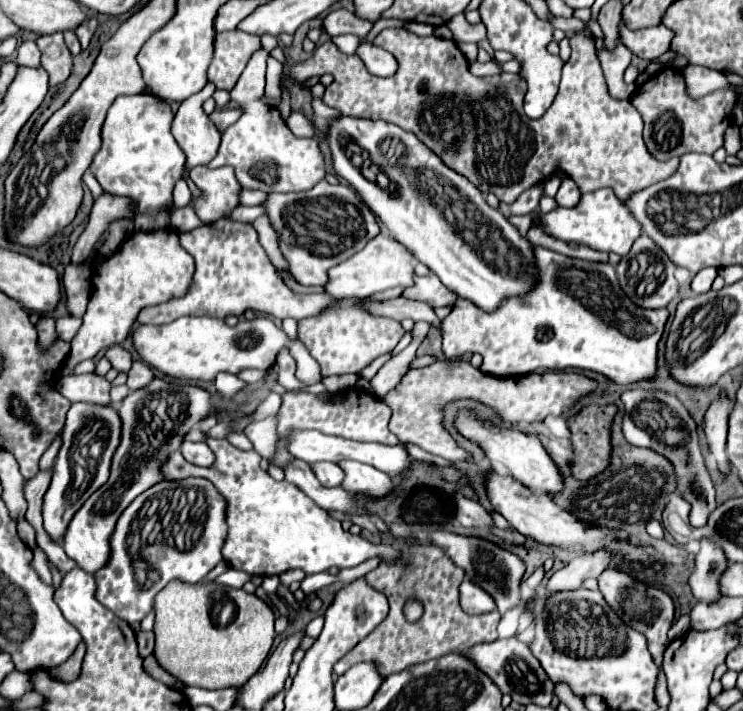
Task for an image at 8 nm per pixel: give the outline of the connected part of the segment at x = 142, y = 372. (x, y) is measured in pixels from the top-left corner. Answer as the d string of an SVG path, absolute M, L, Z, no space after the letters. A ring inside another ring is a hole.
M133 361L133 367L129 369L129 375L127 375L129 389L141 389L149 383L149 379L153 379L151 367L143 365L143 361Z

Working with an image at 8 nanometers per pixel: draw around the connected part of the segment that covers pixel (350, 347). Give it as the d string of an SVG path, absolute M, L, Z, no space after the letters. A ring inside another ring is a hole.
M343 301L343 305L331 309L329 313L301 319L297 337L319 363L321 373L351 373L363 369L375 357L389 353L389 319L367 315Z

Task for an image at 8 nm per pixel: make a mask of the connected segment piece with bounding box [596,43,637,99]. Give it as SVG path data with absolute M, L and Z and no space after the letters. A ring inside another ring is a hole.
M618 43L615 51L596 50L596 55L605 73L609 93L617 99L629 99L637 89L635 85L625 85L623 81L623 71L631 63L631 51L623 43Z

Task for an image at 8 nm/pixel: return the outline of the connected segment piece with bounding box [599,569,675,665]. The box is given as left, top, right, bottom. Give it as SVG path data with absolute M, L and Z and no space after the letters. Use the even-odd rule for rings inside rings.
M605 569L599 575L599 589L605 595L607 603L621 615L621 619L647 637L649 651L651 651L655 663L661 665L663 651L669 643L667 631L669 631L669 627L673 623L673 615L675 615L675 607L673 607L671 597L655 587L647 587L641 581L635 581L633 577L629 577L623 571L617 571L617 569Z

